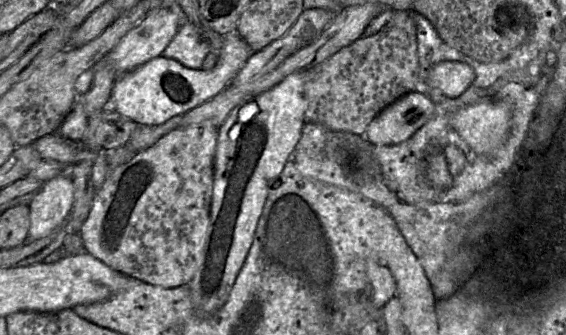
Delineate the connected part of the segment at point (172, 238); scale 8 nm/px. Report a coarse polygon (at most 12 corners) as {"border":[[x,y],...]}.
{"border":[[217,125],[177,128],[97,187],[79,234],[165,288],[201,264]]}

